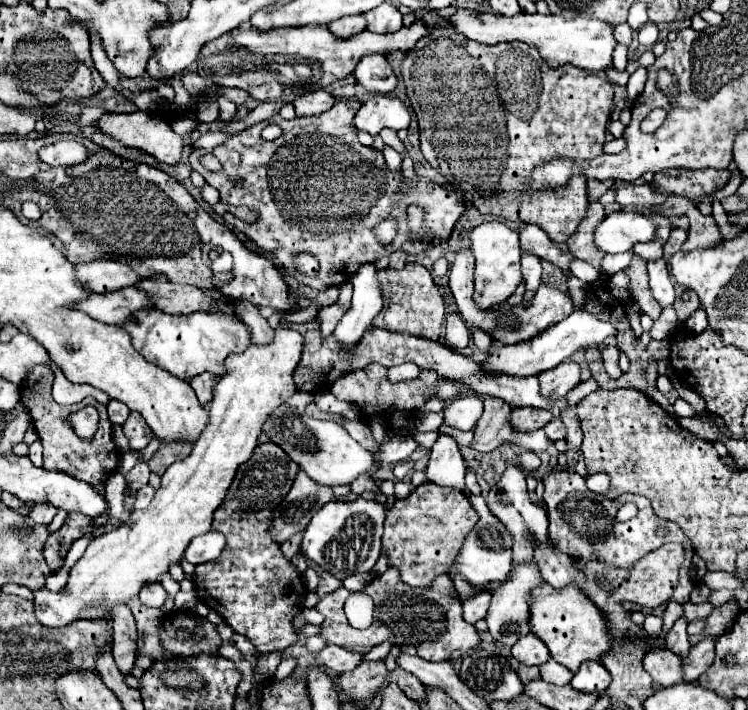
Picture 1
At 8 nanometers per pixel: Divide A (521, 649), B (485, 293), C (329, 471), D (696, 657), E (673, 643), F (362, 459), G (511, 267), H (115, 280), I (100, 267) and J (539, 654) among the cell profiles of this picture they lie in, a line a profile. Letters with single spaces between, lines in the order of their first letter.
A J
B G
C F
D
E
H I

